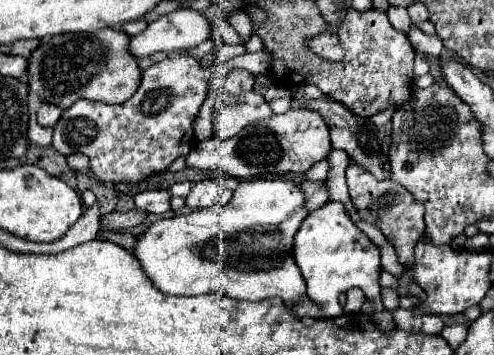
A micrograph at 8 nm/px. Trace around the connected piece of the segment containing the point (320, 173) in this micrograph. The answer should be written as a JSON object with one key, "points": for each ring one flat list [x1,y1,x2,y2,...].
{"points":[[323,159,323,161,315,163,315,165,305,173,305,179,319,179,319,181,323,181,323,179,327,179,329,169,331,169,329,161,327,161,327,159]]}

